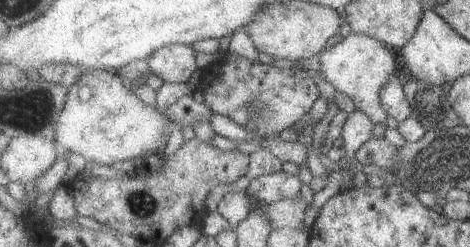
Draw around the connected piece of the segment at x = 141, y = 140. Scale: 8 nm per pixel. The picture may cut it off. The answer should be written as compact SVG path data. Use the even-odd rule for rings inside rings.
M101 69L101 71L83 72L81 79L68 89L67 101L61 117L55 123L55 140L62 150L80 154L89 165L102 164L110 166L118 161L140 158L145 153L153 153L167 143L167 131L177 127L156 105L143 103L126 83L120 73Z

